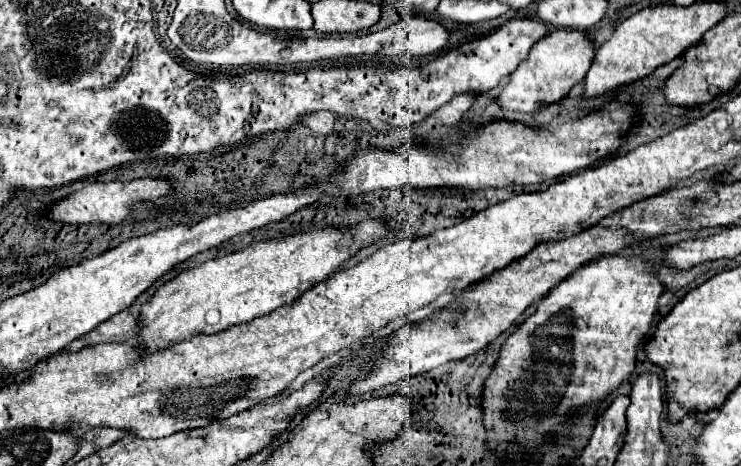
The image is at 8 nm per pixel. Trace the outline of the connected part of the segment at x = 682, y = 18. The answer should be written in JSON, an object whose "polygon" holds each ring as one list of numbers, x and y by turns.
{"polygon":[[695,2,687,8,673,4,659,4,643,8,637,14,621,22,613,36,603,42,593,56,591,68,583,80,581,98,595,98,617,90,623,84,631,84,643,76,649,76,655,68,681,56,689,46,697,44,701,36,713,28,725,16,723,2]]}

